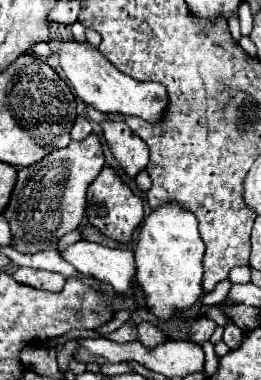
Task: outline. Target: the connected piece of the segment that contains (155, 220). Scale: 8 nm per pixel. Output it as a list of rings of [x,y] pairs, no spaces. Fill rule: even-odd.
[[[166,202],[152,210],[152,214],[138,228],[136,240],[136,268],[138,284],[146,296],[146,306],[160,318],[168,320],[178,308],[192,306],[202,292],[202,256],[204,242],[198,234],[196,216],[178,202]]]

